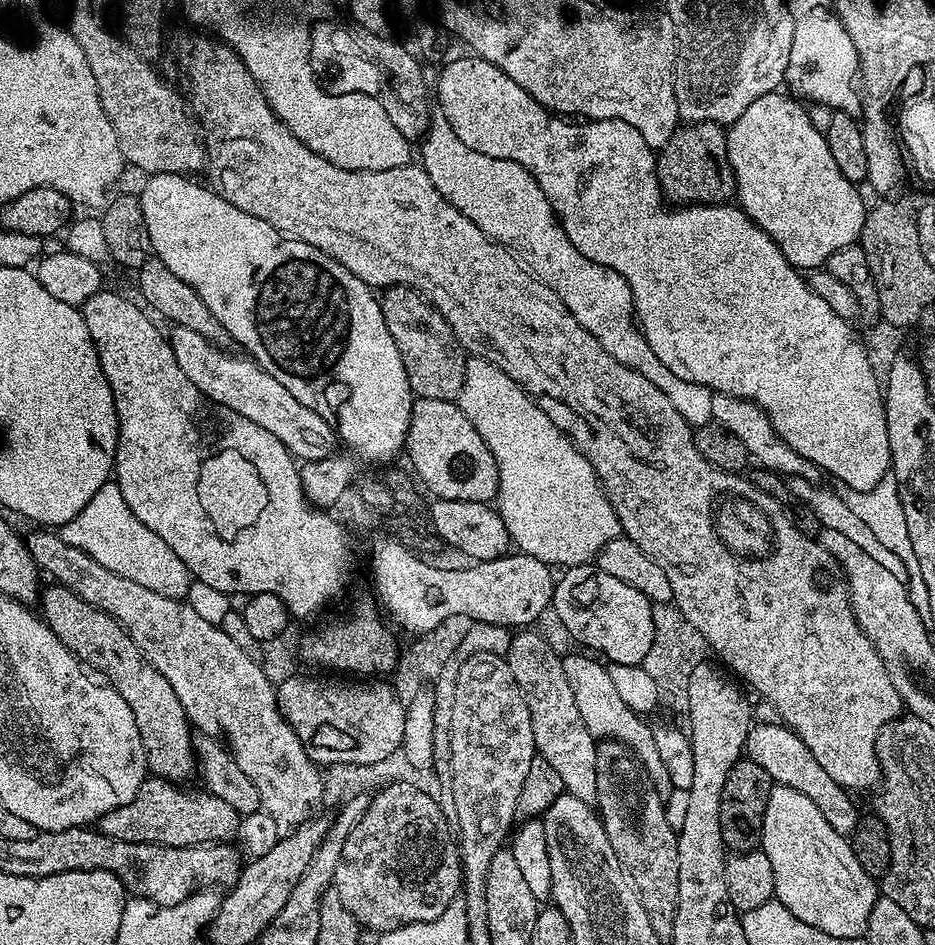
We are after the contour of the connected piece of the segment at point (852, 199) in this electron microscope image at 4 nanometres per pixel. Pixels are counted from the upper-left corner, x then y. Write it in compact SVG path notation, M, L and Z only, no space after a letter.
M777 90L746 106L742 118L727 129L728 157L736 179L735 199L744 213L786 254L788 261L801 270L816 270L827 265L834 250L857 243L864 225L865 210L855 183L847 181L838 170L825 133L814 130L808 109L799 99L783 96Z

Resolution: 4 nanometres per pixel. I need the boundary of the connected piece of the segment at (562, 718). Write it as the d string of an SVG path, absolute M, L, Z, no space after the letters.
M520 630L511 637L506 659L514 674L514 682L524 693L524 701L530 710L530 726L534 730L534 742L537 753L543 757L554 770L558 770L564 783L564 791L574 798L592 802L596 799L596 753L598 741L586 730L586 722L582 722L582 714L578 714L578 702L574 698L574 690L570 690L570 681L566 679L566 670L561 653L556 653L536 630Z

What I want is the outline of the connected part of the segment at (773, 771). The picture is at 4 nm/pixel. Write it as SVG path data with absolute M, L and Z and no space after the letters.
M760 722L748 729L747 759L758 762L758 766L762 766L766 774L770 774L773 785L789 787L806 794L806 798L810 798L810 802L814 802L814 806L822 810L822 818L826 818L826 822L830 822L830 826L834 826L840 836L851 837L862 817L861 810L856 809L856 804L852 801L855 800L853 793L838 786L838 782L834 782L834 778L830 778L830 774L822 770L822 765L815 760L814 754L810 754L806 742L802 742L798 734L794 734L783 723L772 723Z

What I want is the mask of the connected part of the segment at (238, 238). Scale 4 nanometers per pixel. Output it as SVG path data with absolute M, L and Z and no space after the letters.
M178 172L158 174L157 176L149 175L145 180L148 181L145 182L144 189L138 192L138 199L141 204L142 217L146 222L146 230L149 231L152 243L151 251L154 253L155 259L161 260L170 270L170 274L182 278L182 282L186 282L195 290L198 298L202 298L202 302L206 302L206 306L210 306L210 314L214 314L214 318L218 318L218 322L222 322L222 326L226 326L233 341L237 345L241 344L245 348L241 349L255 360L262 370L266 370L266 374L270 374L275 380L282 382L282 386L286 386L286 390L290 390L290 394L294 394L294 398L298 398L298 402L302 402L302 406L310 406L310 410L314 410L314 414L322 414L322 418L326 418L326 422L331 426L333 432L343 443L344 440L348 443L349 450L358 459L369 460L372 464L388 464L399 452L401 455L406 448L414 397L410 390L410 382L406 378L406 366L402 366L402 354L398 354L398 346L394 346L394 338L390 338L390 330L386 326L386 318L382 318L377 293L369 288L366 282L362 282L362 278L350 274L350 270L346 270L346 266L342 266L334 258L322 254L322 250L301 240L293 240L291 236L286 236L274 226L270 226L270 222L262 222L262 218L254 218L250 214L238 210L238 206L226 202L226 198L222 198L218 193L212 191L211 187L204 185L203 188L202 185L195 184L192 181L195 179L189 178L187 175Z

